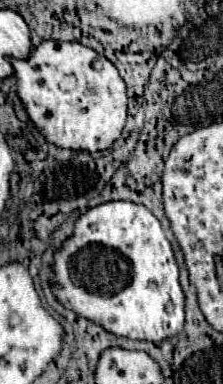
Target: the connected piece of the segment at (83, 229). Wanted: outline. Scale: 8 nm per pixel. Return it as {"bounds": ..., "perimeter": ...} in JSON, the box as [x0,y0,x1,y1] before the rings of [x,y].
{"bounds":[52,201,186,341],"perimeter":[[[110,201],[86,211],[76,221],[76,233],[54,257],[54,277],[60,287],[52,287],[52,291],[64,307],[102,325],[118,337],[164,341],[182,331],[186,297],[180,287],[180,269],[160,221],[144,205],[132,201]]]}

